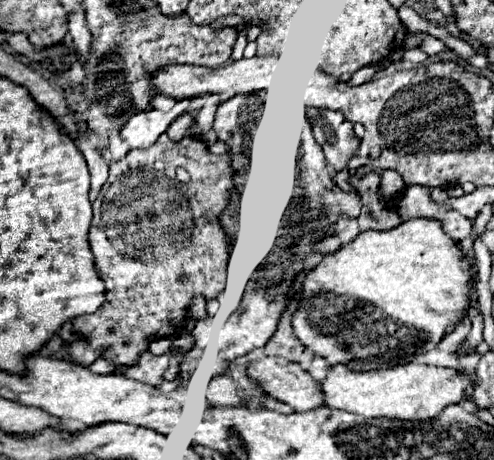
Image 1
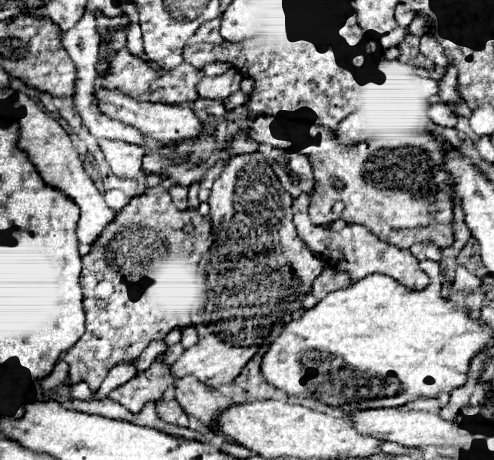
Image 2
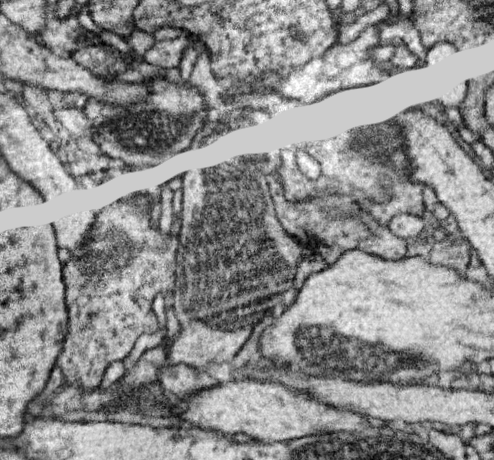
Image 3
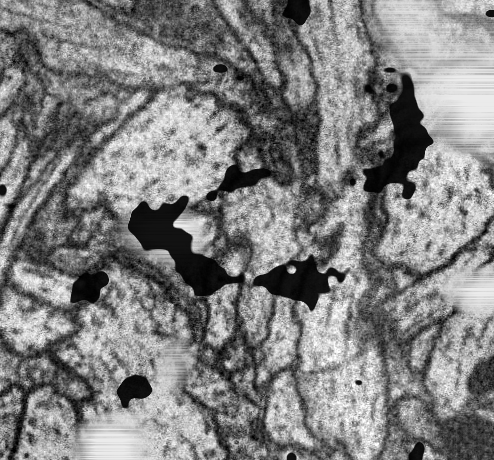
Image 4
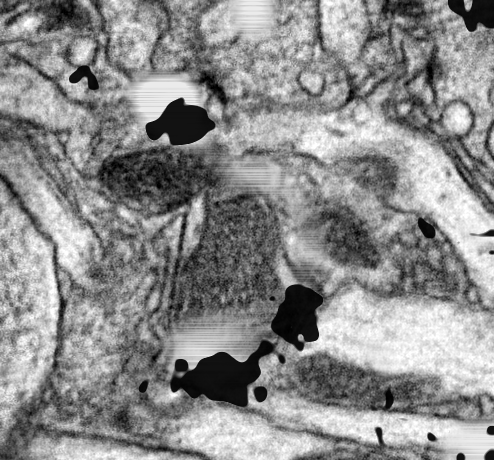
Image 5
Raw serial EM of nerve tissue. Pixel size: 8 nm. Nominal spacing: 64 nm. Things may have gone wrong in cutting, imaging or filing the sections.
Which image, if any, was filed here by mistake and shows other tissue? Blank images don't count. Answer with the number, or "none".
4

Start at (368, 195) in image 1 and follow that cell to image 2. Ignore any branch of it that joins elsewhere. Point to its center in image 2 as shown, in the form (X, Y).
(331, 279)

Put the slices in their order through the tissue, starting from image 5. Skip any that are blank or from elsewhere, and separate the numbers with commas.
5, 3, 2, 1

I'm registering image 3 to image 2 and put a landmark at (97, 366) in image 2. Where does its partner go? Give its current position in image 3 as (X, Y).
(86, 367)

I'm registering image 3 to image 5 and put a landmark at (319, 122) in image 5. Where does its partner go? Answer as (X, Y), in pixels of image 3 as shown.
(306, 68)

